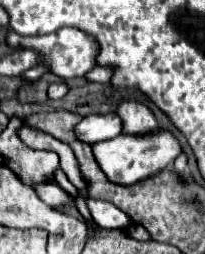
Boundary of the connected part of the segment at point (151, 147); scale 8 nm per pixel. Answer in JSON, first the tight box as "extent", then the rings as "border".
{"extent":[93,129,181,185],"border":[[[157,129],[157,131],[145,133],[145,135],[121,133],[121,135],[113,137],[113,139],[95,143],[93,153],[97,157],[97,163],[101,165],[101,169],[105,171],[105,175],[113,183],[131,185],[131,183],[137,183],[137,181],[141,181],[141,179],[165,169],[169,163],[173,163],[173,159],[181,153],[181,143],[167,129]]]}

